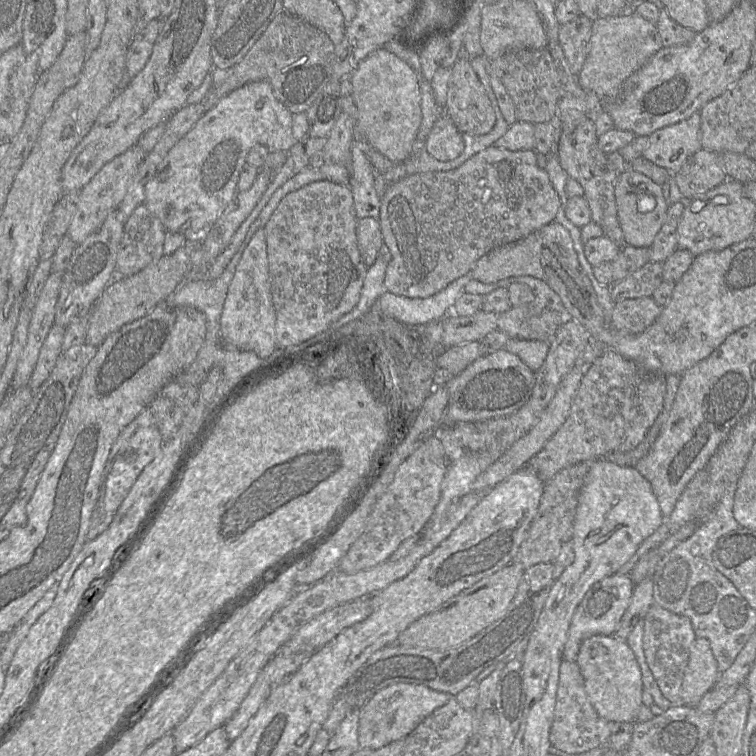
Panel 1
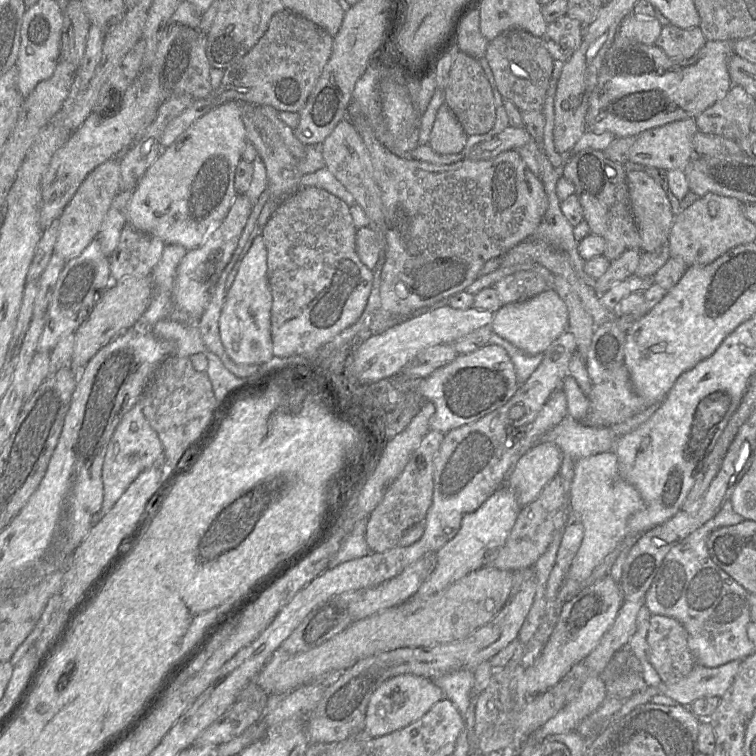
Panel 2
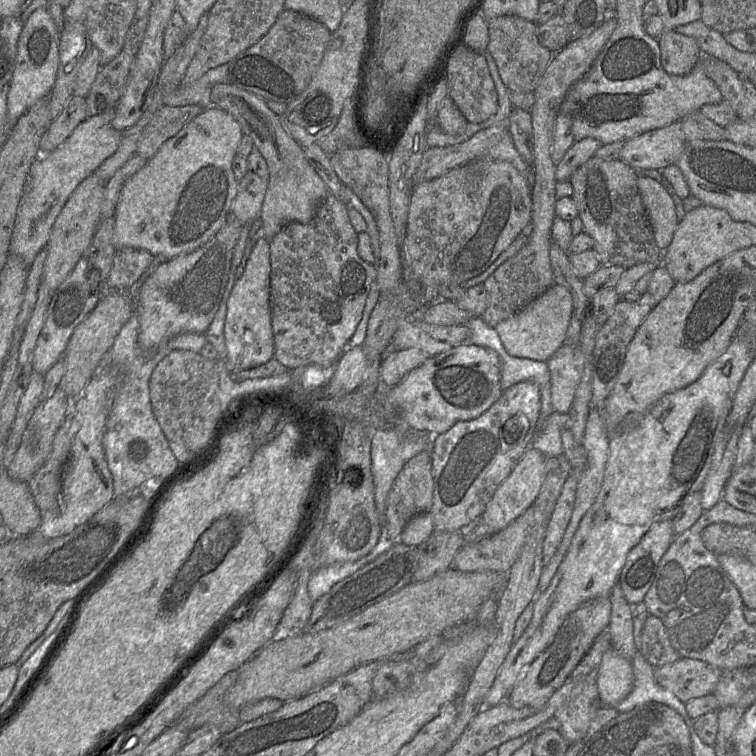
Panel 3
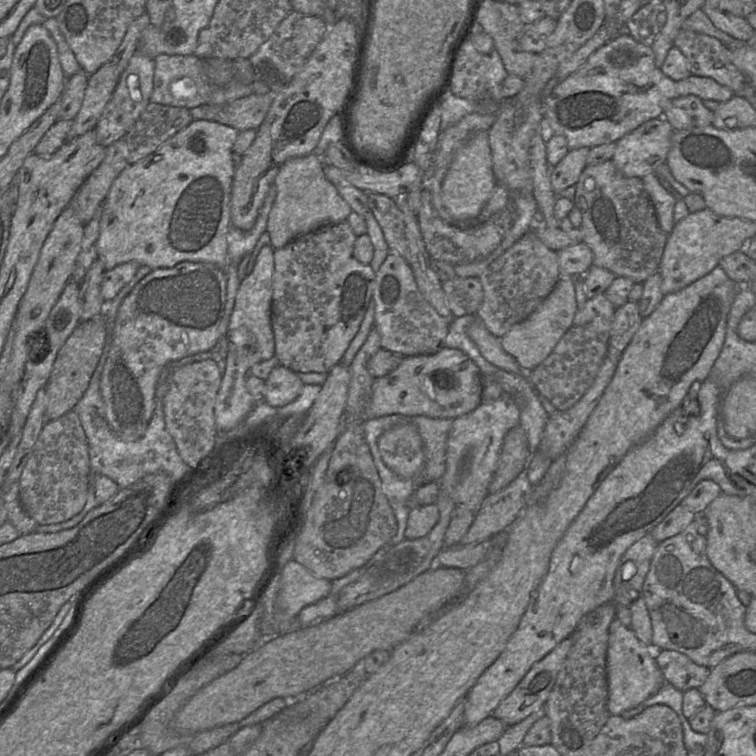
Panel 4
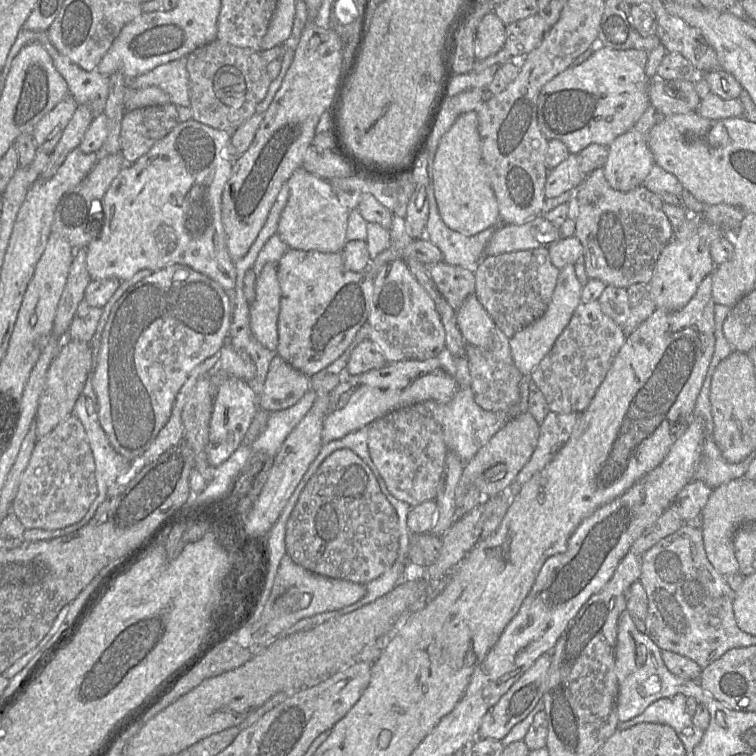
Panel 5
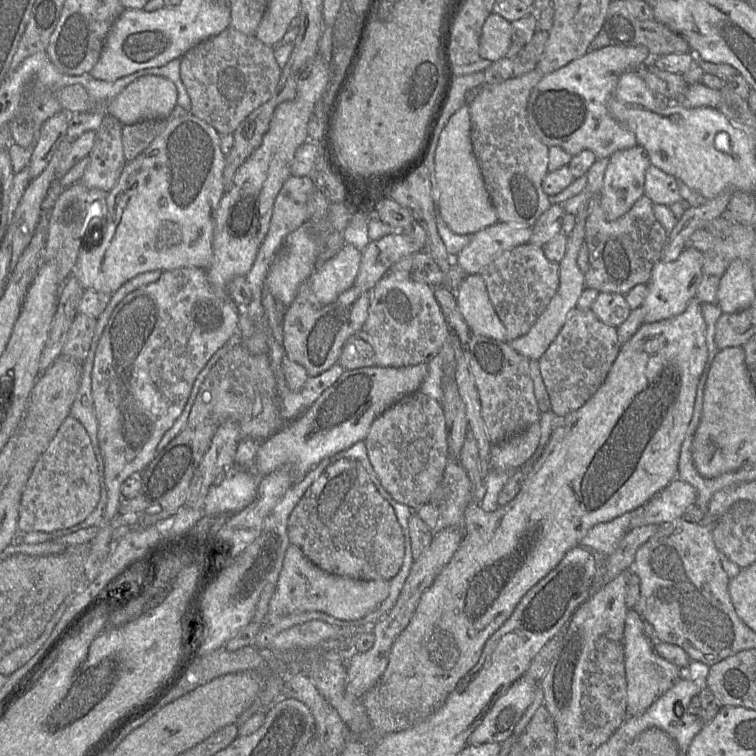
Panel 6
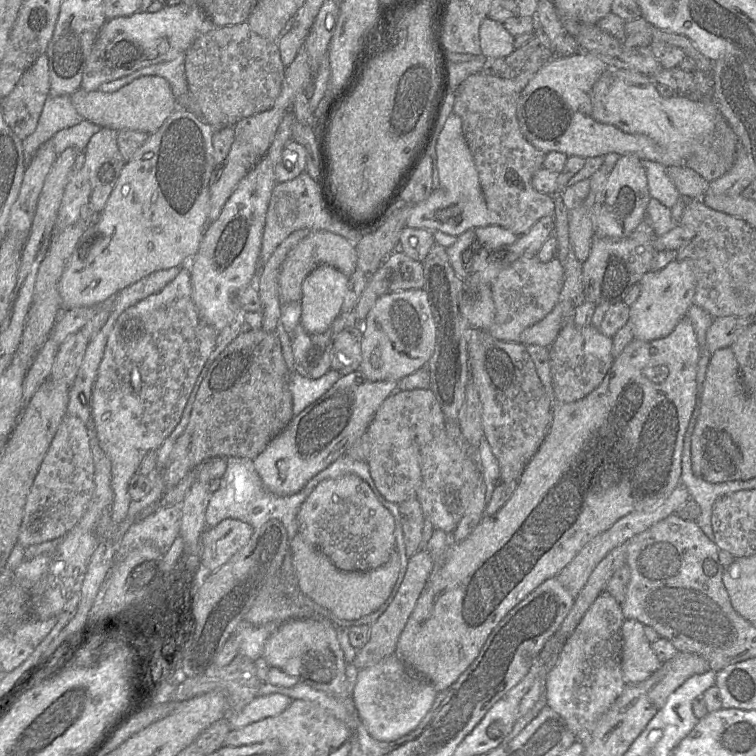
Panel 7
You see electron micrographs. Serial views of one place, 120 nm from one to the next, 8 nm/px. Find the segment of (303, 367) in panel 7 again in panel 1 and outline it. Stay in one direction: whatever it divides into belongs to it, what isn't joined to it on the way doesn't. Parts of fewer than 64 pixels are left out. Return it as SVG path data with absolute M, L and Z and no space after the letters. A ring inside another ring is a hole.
M320 180L305 185L302 188L287 194L279 203L277 208L272 213L270 219L264 226L271 281L271 294L276 312L276 344L278 349L285 349L285 352L282 352L280 354L285 354L288 351L293 351L301 348L302 346L294 345L300 345L324 332L335 320L337 320L342 315L350 312L359 302L367 267L363 261L357 243L357 221L358 219L355 214L354 201L350 188L347 185L336 184L329 180Z

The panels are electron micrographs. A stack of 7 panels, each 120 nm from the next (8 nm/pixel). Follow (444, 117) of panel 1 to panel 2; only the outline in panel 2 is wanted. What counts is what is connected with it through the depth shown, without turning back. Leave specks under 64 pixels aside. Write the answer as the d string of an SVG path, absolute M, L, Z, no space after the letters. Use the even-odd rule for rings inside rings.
M444 102L436 114L428 145L440 155L457 154L464 149L467 138L458 119Z

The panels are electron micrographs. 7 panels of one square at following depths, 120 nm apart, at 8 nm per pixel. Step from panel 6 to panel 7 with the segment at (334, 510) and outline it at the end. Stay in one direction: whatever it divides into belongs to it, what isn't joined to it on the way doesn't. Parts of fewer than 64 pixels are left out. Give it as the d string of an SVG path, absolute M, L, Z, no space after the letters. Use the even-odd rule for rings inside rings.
M354 474L321 481L301 505L298 533L316 546L340 570L366 572L386 564L395 550L395 519L377 499L369 484Z

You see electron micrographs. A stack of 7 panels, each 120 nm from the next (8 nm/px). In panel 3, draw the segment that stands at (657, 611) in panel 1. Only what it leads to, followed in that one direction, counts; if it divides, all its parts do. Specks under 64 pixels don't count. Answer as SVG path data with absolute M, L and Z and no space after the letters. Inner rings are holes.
M651 614L647 617L642 630L639 651L654 668L681 658L680 654L672 647L662 621Z

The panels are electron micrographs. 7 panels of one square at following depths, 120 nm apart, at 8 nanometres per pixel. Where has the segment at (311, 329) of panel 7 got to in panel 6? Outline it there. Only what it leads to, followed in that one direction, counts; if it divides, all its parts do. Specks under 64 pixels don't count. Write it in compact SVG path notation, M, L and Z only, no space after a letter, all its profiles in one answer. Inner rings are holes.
M345 244L335 256L318 263L307 281L320 304L334 302L340 294L353 286L361 255L361 251L355 246Z

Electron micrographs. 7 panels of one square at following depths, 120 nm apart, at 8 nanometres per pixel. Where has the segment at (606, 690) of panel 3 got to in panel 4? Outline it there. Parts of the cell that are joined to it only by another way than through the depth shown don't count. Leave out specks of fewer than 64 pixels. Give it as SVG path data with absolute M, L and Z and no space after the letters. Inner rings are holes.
M614 619L609 627L608 648L606 654L608 682L607 709L610 715L620 715L625 710L638 706L655 694L665 680L655 659L655 652L642 644L630 627Z

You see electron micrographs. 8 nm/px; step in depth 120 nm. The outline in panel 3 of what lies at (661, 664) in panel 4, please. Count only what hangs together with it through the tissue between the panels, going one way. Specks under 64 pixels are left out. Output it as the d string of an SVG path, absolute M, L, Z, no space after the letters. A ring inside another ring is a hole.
M681 657L654 668L654 678L683 703L713 693L723 670L705 661Z

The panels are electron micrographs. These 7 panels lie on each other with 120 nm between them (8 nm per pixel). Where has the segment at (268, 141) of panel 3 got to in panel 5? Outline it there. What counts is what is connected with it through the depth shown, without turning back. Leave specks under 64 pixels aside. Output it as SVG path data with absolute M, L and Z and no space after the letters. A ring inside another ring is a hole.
M299 167L286 184L289 187L289 198L280 215L276 234L289 249L341 252L347 242L346 229L351 210L340 202L329 181Z

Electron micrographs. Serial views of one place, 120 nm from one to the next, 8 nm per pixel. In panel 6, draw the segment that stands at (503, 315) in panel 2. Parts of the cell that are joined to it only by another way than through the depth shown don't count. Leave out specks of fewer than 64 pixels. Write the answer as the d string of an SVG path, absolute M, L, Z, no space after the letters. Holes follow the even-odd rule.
M590 195L588 199L579 207L578 212L575 215L574 228L568 235L566 252L563 259L559 263L559 286L556 293L545 311L532 325L529 331L524 335L507 342L513 350L529 360L539 360L545 353L564 326L568 315L576 308L576 304L586 287L584 273L580 270L577 264L577 256L580 247L584 243L585 223L589 214L589 198Z

